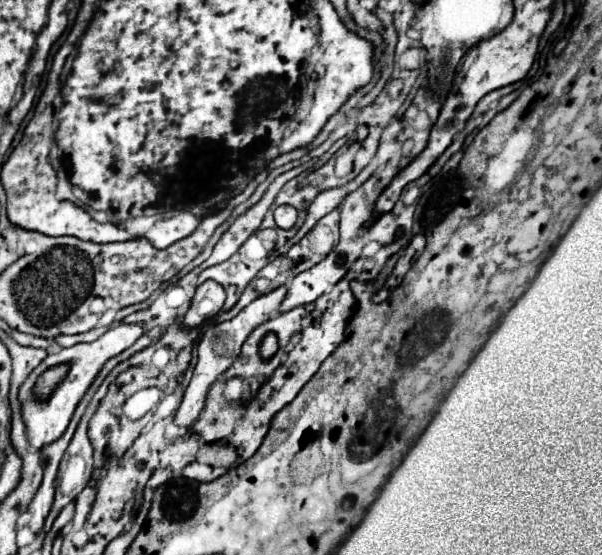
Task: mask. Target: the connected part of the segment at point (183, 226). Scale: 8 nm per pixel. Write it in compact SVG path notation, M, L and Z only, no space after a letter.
M173 216L173 218L159 218L149 232L149 240L155 248L167 248L173 242L189 236L199 226L199 218L193 216Z

